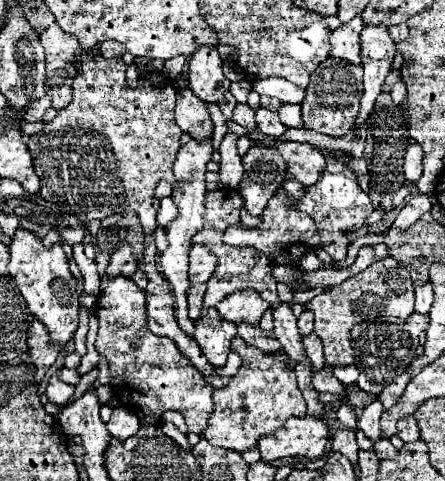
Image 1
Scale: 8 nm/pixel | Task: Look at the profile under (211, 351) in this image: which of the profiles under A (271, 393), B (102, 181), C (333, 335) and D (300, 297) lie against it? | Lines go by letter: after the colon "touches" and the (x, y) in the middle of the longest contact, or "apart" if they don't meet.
A: touches (231, 341)
B: touches (202, 352)
C: apart
D: apart

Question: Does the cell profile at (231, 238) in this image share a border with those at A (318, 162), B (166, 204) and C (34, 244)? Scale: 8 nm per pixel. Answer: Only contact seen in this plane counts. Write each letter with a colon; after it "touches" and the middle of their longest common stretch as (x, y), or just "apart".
A: touches (297, 181)
B: apart
C: apart

